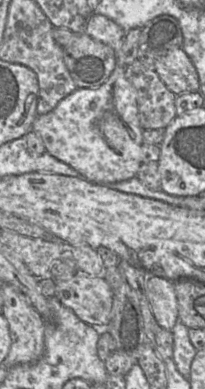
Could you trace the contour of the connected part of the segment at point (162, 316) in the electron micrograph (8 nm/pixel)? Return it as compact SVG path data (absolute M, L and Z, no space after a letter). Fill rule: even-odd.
M152 276L145 283L145 293L158 324L166 330L172 330L179 319L173 282Z

